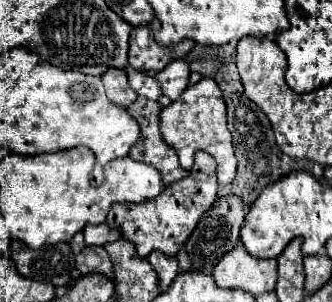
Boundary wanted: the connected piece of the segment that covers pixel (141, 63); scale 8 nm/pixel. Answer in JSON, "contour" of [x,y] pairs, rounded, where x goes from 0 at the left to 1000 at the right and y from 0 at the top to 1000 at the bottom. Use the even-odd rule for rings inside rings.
{"contour":[[[407,136],[389,142],[389,215],[413,235],[485,235],[515,202],[557,189],[581,162],[581,136],[545,136],[515,156],[479,156],[467,136],[455,136],[437,162],[419,162]]]}

